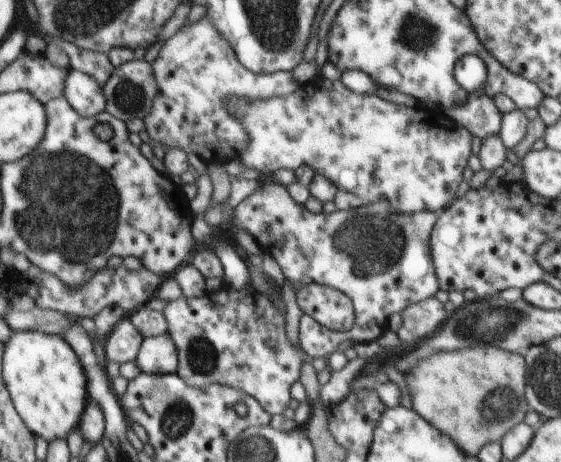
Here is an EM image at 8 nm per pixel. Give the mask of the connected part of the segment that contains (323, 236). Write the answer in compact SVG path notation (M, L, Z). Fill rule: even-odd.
M272 179L262 182L259 190L254 190L243 202L234 208L232 222L236 227L251 234L264 252L269 253L291 286L295 290L303 289L309 283L325 285L344 292L354 304L355 320L350 331L334 331L320 325L313 317L302 315L300 318L299 342L309 359L322 357L327 359L337 350L341 342L351 340L354 343L377 341L386 332L391 314L401 312L414 302L430 299L440 289L436 268L431 256L430 236L438 214L431 211L399 213L394 209L384 217L375 212L373 206L363 204L363 208L350 211L324 211L313 214L305 205L293 200L285 185Z

